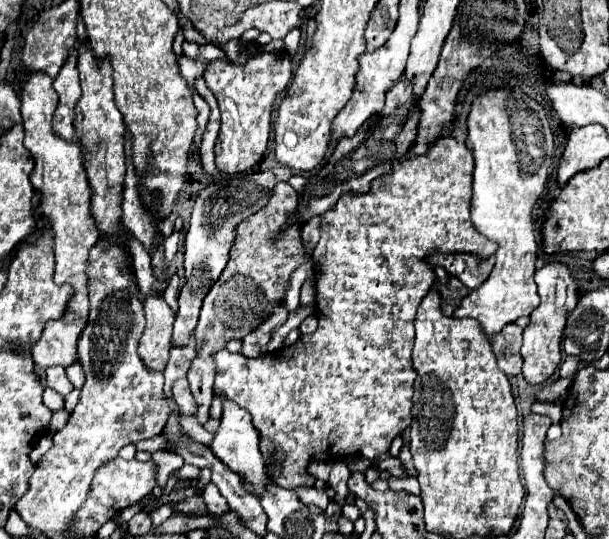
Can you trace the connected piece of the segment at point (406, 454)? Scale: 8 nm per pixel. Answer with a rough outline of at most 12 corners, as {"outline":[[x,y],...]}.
{"outline":[[409,442],[403,444],[399,460],[403,462],[405,470],[411,476],[417,476],[413,462]]}

